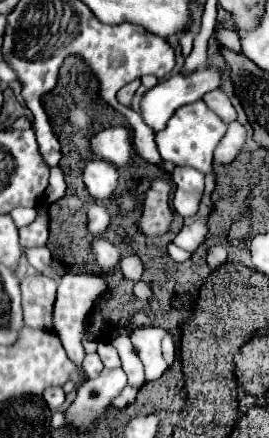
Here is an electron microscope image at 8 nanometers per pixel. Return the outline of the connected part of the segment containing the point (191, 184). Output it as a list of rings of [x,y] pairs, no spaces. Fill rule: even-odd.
[[[176,166],[172,174],[172,182],[176,184],[172,206],[182,216],[196,216],[202,190],[204,190],[204,172],[194,170],[190,166]]]

